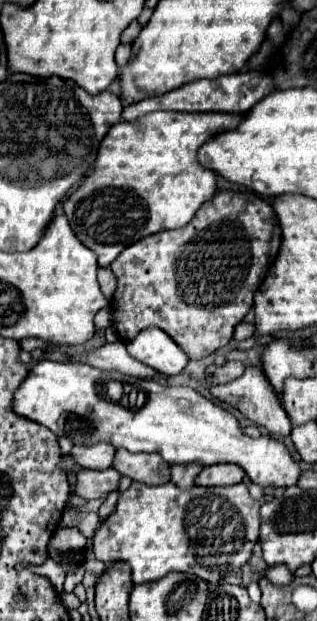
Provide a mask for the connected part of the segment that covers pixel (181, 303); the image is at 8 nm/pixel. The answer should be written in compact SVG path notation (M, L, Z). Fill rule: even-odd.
M218 192L212 200L204 202L204 206L200 206L200 210L196 212L196 216L192 218L190 224L186 224L184 228L176 228L176 230L168 230L168 232L158 232L158 234L152 234L152 236L146 236L144 240L128 246L114 262L112 262L112 272L118 280L116 284L116 292L110 300L110 310L112 310L112 328L114 332L118 334L118 338L122 342L126 340L134 340L138 336L138 332L146 330L146 328L160 328L164 330L168 336L174 338L174 342L186 350L186 354L192 358L192 360L200 360L200 358L206 358L214 352L218 352L220 348L224 348L230 340L232 340L232 334L234 334L234 328L236 324L250 312L252 304L254 304L254 292L258 290L258 286L262 284L264 276L266 276L266 270L270 268L272 260L276 258L278 254L278 246L280 246L280 232L276 228L276 216L274 216L274 210L268 202L264 202L260 196L254 196L254 194L246 194L246 192Z

